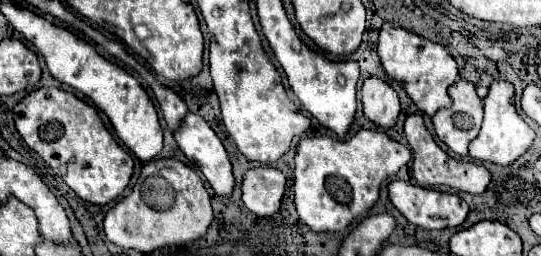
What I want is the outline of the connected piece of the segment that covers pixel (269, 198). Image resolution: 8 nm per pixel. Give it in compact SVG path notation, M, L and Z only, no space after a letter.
M257 166L243 176L243 204L257 216L271 216L279 212L285 192L285 176L271 166Z

